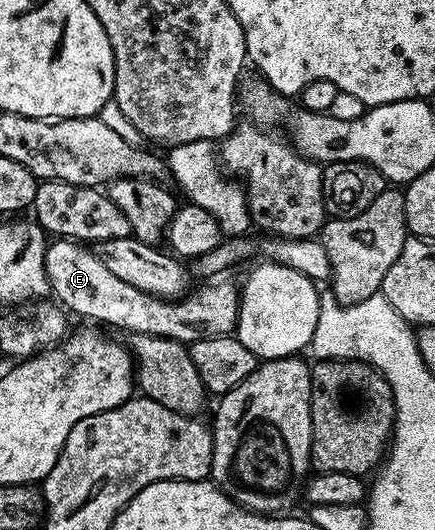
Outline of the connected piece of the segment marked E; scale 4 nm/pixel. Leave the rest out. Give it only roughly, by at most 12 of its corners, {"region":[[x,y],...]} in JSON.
{"region":[[48,242],[51,295],[131,335],[190,345],[232,334],[240,288],[162,299],[121,281],[90,246]]}

